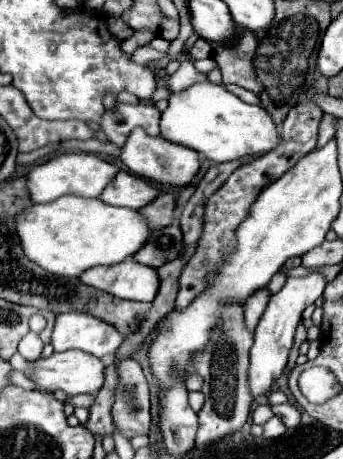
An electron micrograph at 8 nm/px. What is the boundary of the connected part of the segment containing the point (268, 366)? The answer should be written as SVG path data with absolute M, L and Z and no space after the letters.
M308 274L304 278L288 278L284 288L276 294L272 294L258 326L254 332L254 344L250 348L250 368L248 368L248 388L252 392L252 398L270 394L272 384L282 376L284 368L286 368L286 360L288 360L288 352L292 348L294 342L294 332L296 326L302 318L302 310L316 302L316 298L322 296L326 286L326 280L322 274Z

